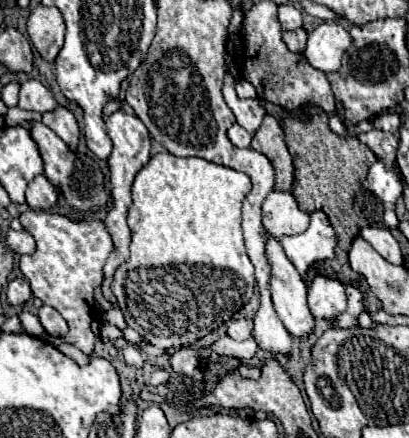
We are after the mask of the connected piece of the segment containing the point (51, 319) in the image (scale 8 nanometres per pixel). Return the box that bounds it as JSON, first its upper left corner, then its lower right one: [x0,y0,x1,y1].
[39,305,69,337]

